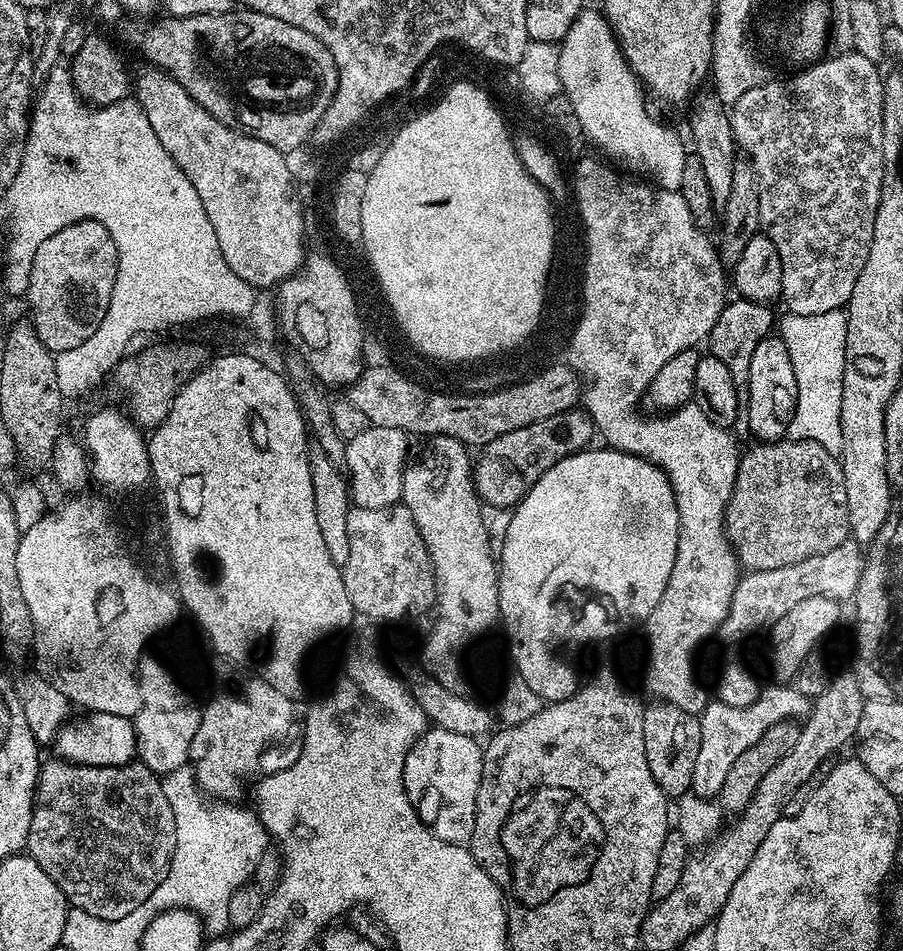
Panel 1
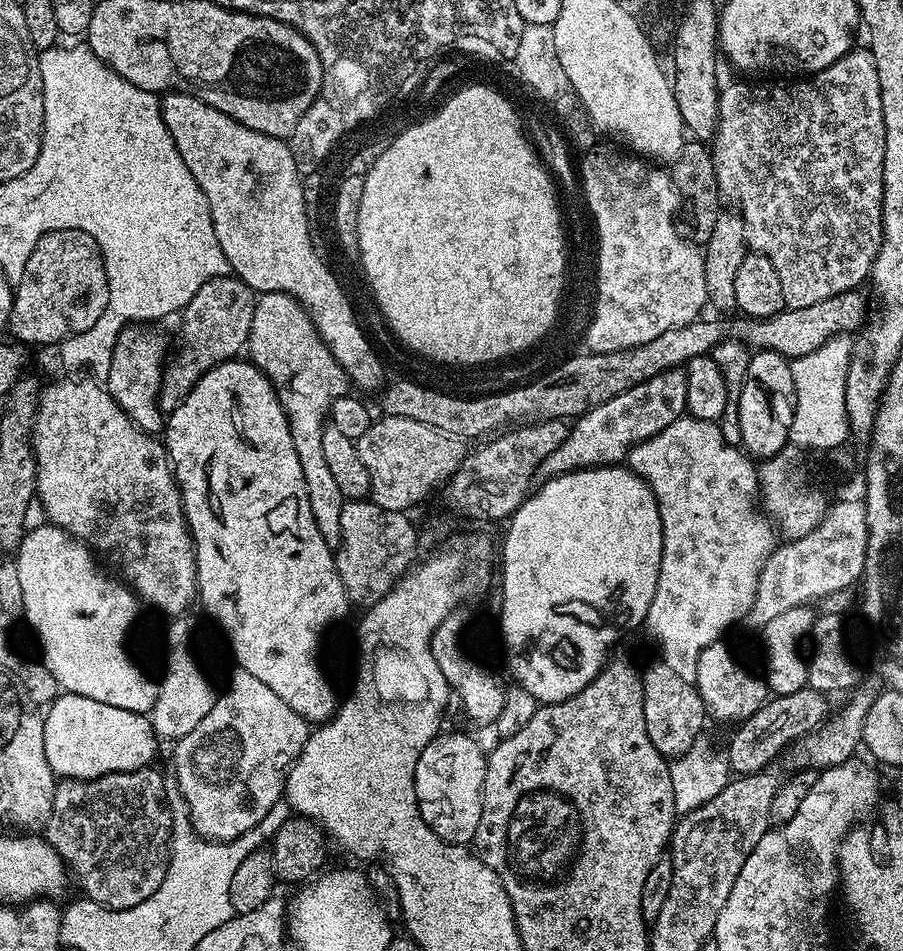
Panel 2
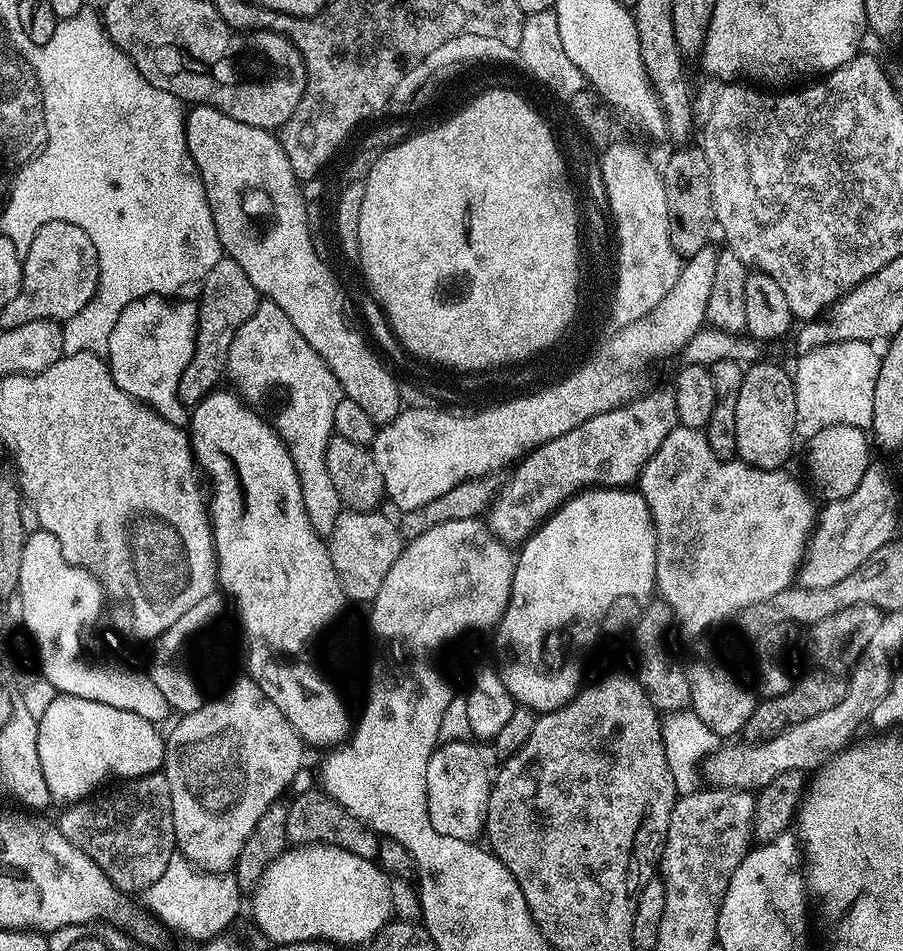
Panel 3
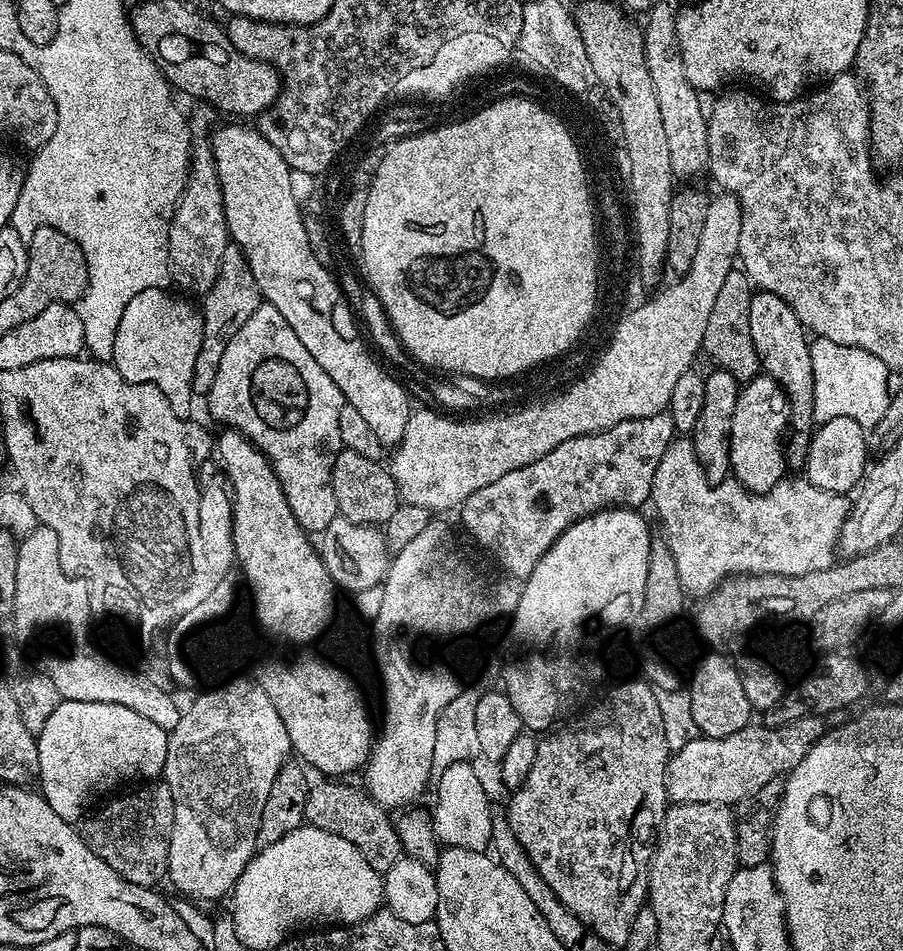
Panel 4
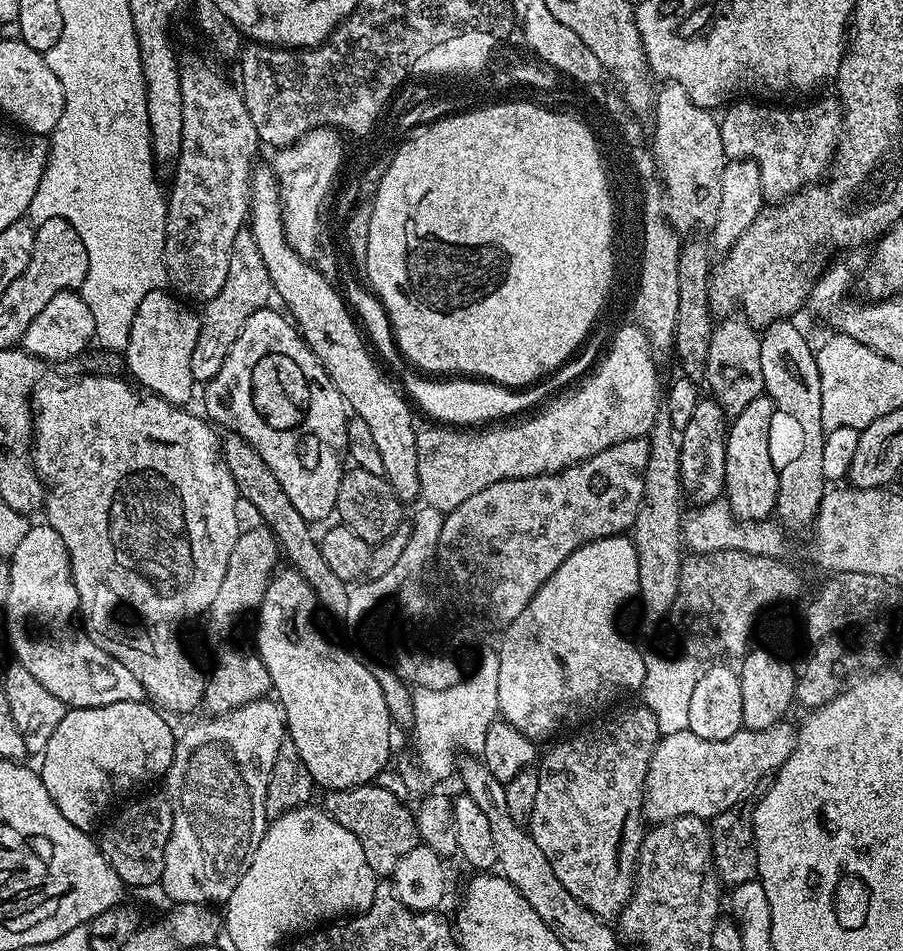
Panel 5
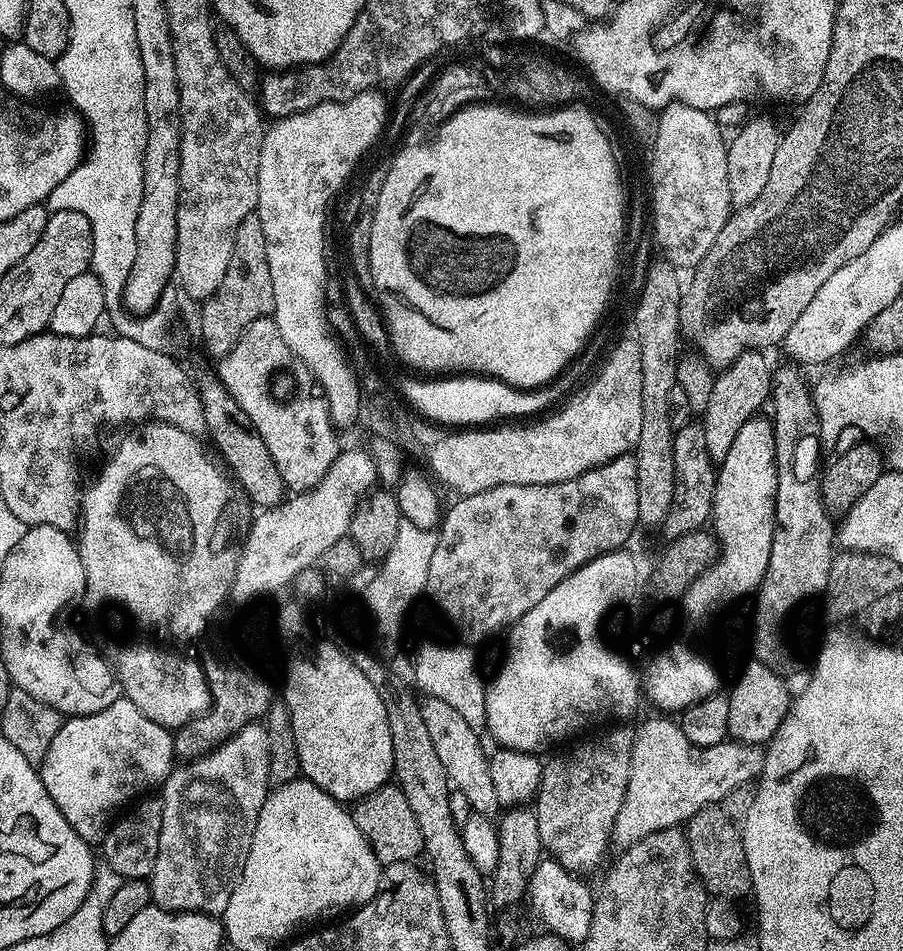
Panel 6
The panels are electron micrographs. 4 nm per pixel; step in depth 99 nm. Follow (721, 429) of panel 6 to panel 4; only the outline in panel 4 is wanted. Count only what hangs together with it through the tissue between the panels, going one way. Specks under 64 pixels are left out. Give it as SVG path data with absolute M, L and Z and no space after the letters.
M743 271L726 274L718 298L714 298L714 310L710 310L710 322L706 322L703 355L713 360L716 368L726 370L741 382L753 380L761 371L760 359L754 350L754 338L750 338L750 302L754 285Z

